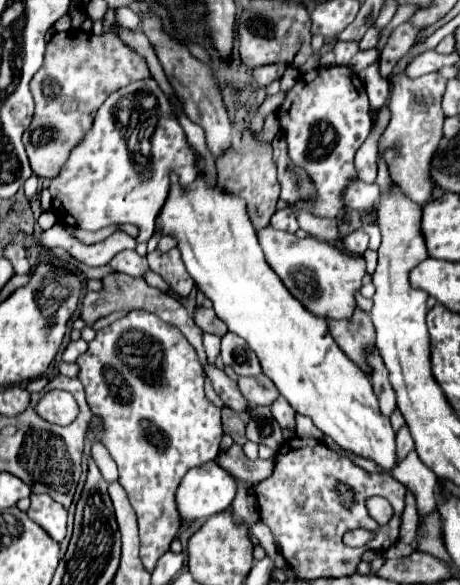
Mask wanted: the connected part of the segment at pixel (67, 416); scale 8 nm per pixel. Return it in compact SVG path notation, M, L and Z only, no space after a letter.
M53 389L47 391L39 403L37 403L37 411L41 413L41 417L49 423L71 423L75 419L75 411L77 411L77 403L73 399L73 395L69 391L61 391L61 389Z

